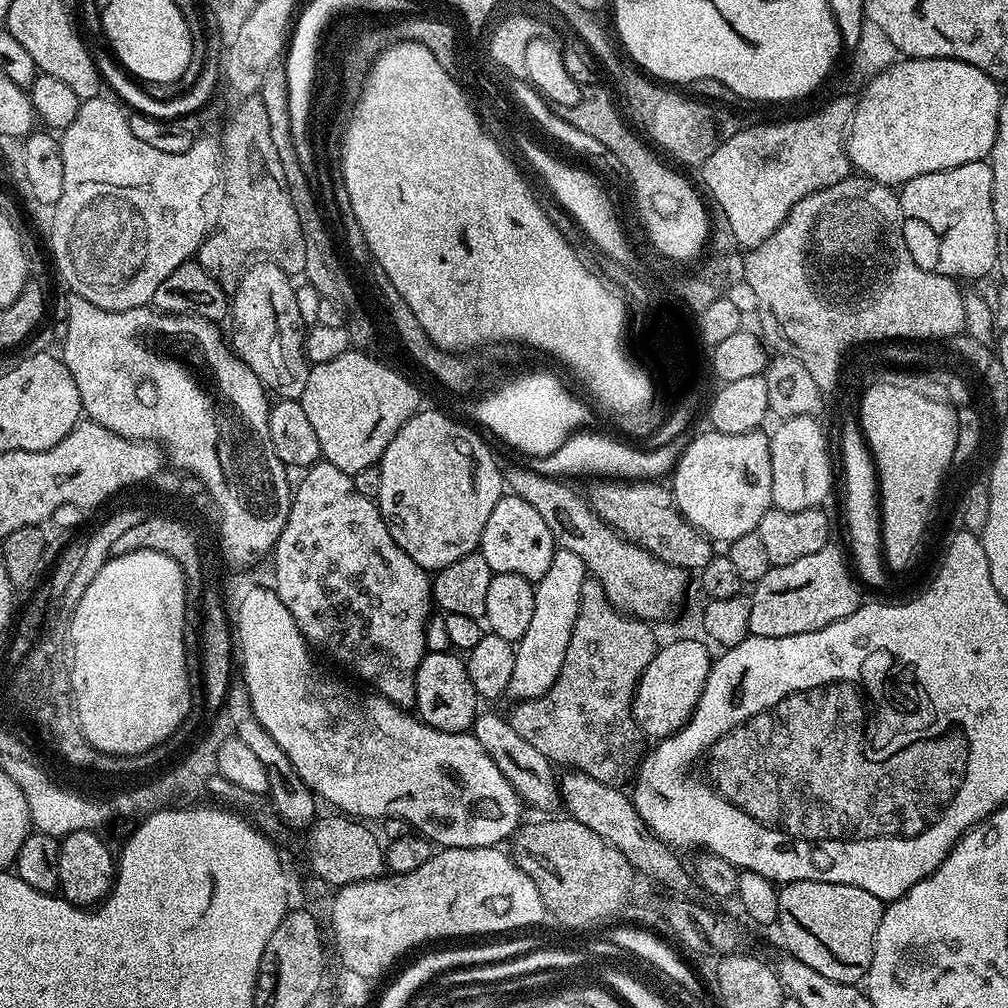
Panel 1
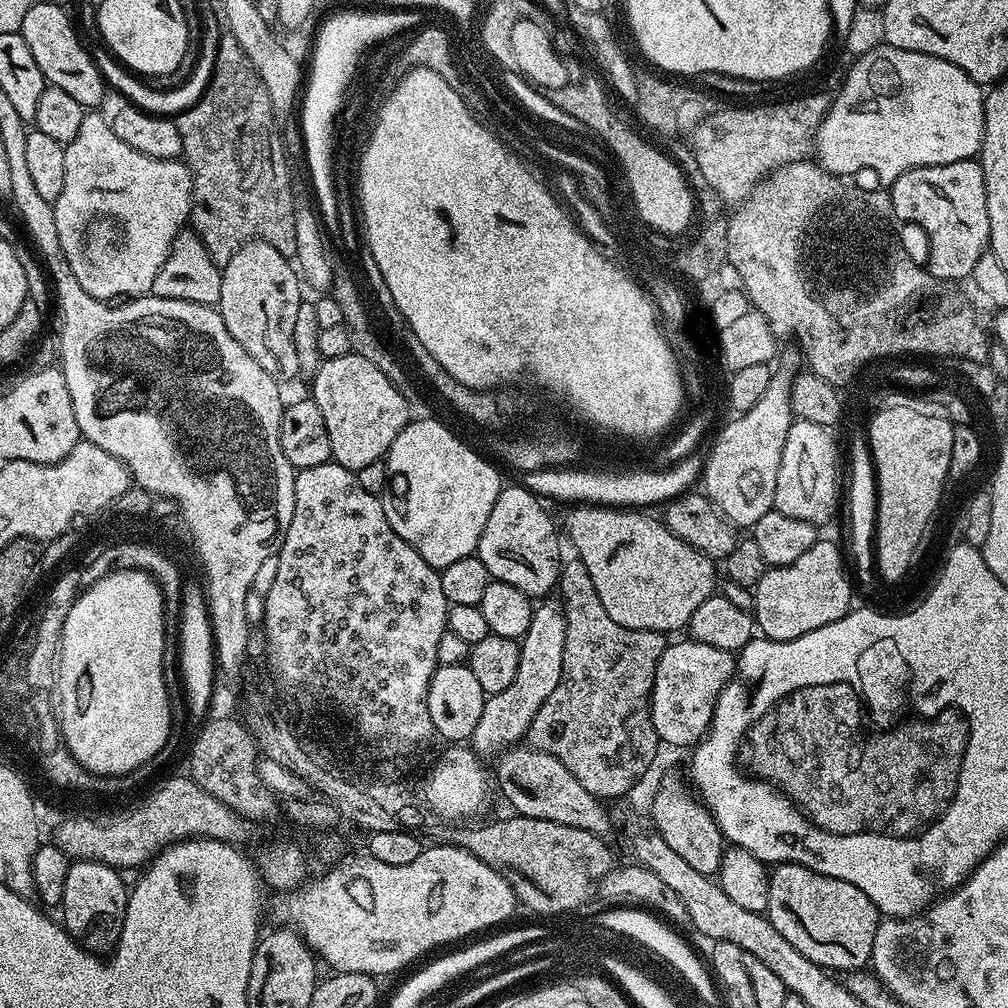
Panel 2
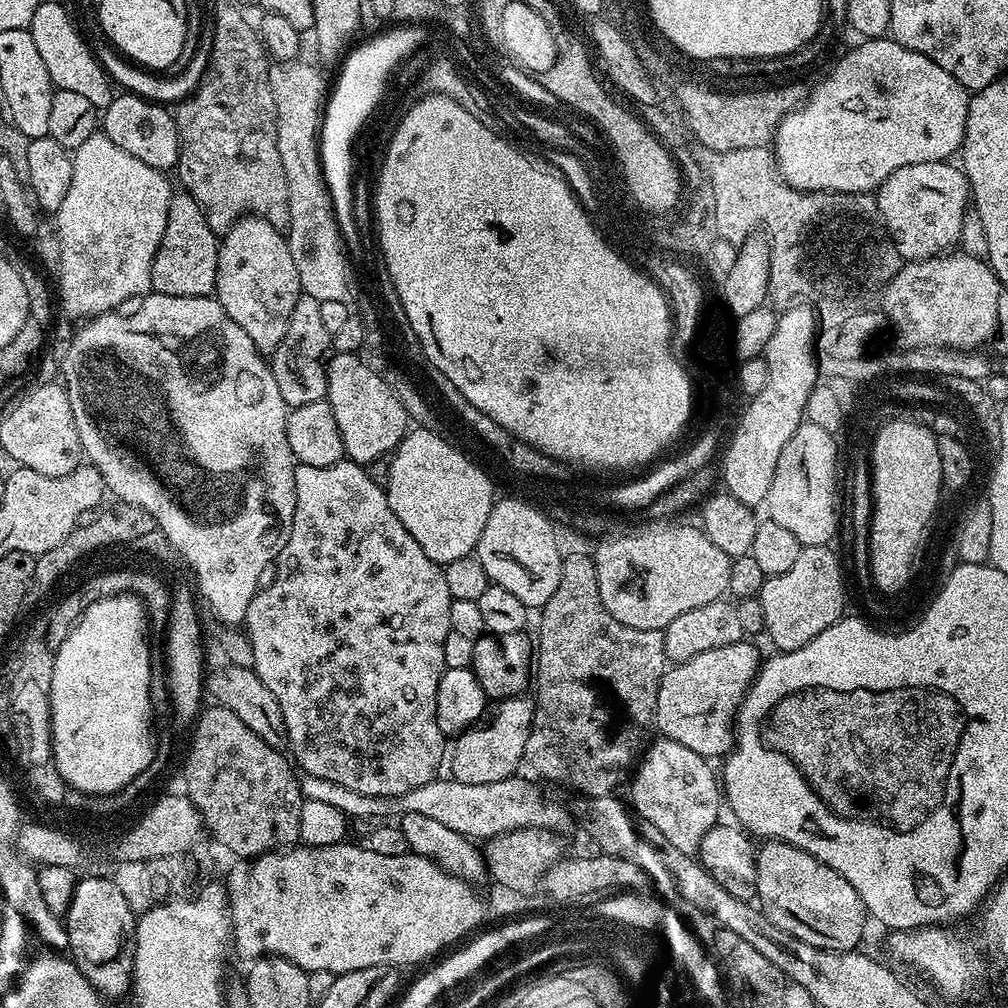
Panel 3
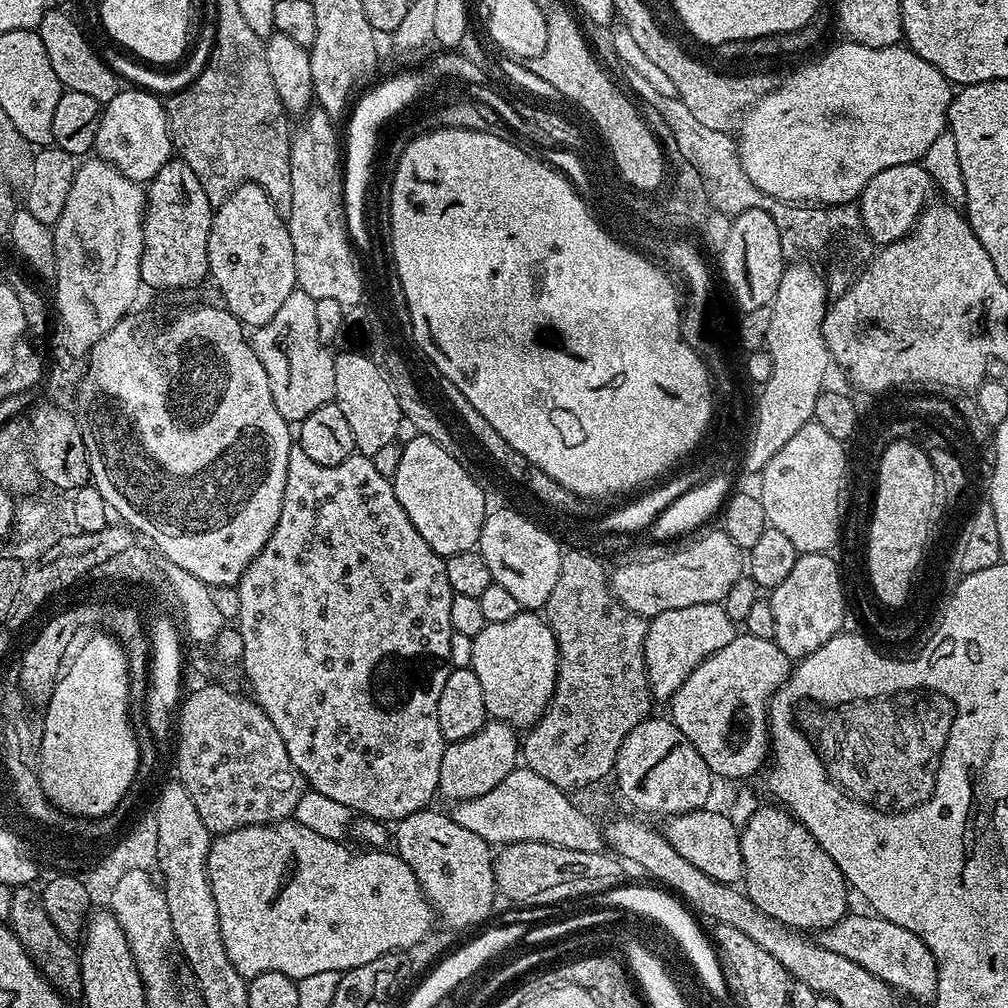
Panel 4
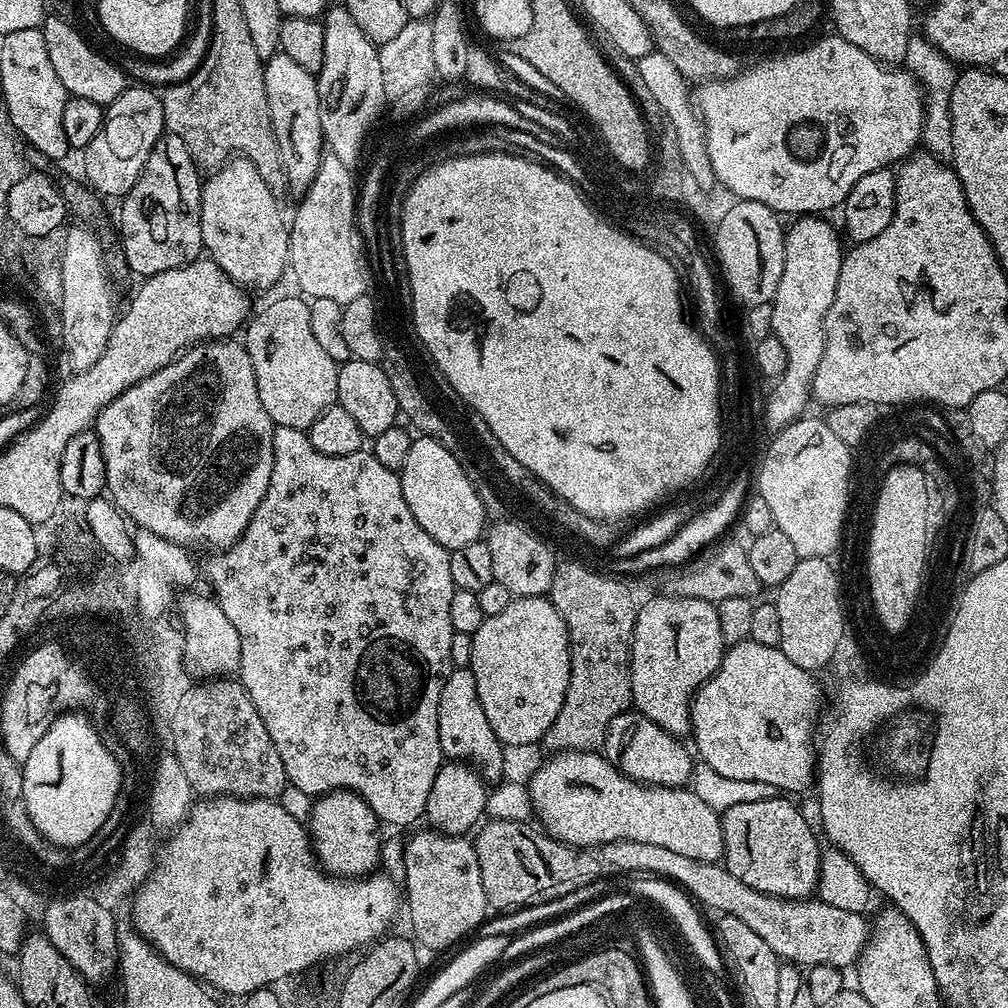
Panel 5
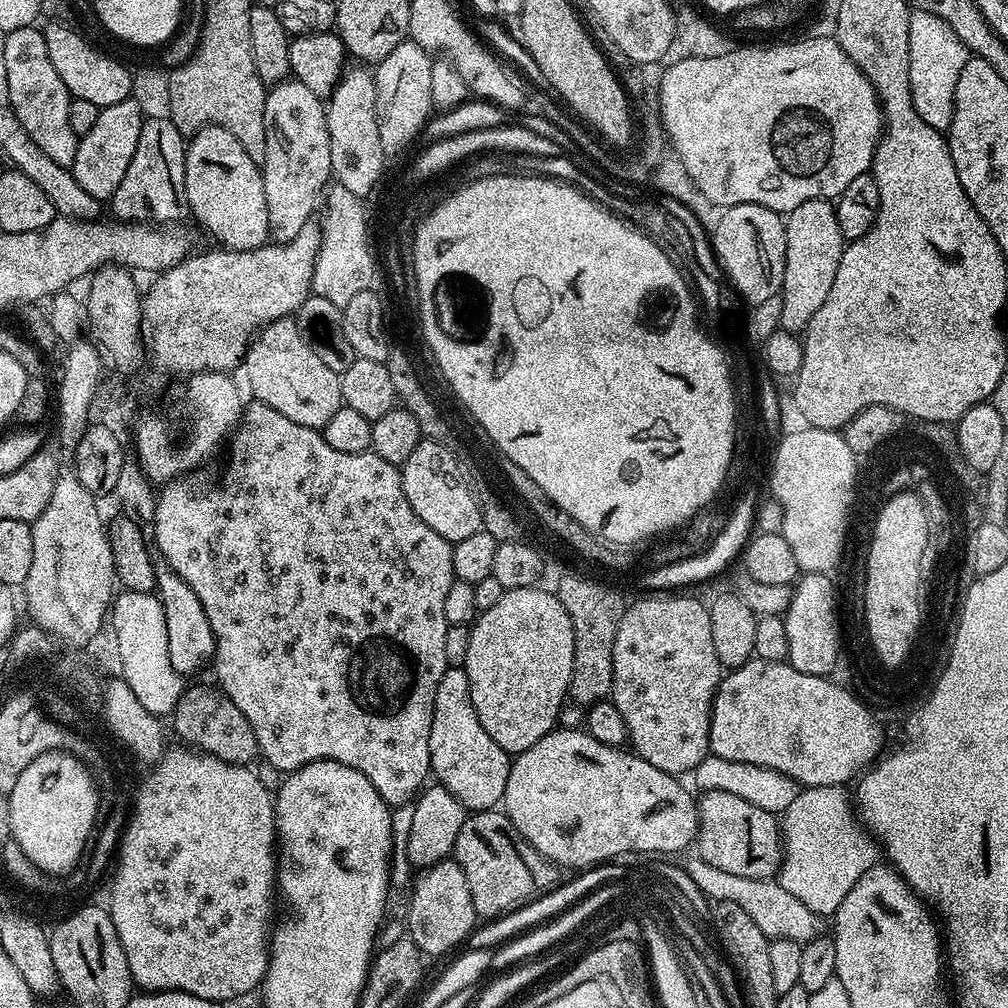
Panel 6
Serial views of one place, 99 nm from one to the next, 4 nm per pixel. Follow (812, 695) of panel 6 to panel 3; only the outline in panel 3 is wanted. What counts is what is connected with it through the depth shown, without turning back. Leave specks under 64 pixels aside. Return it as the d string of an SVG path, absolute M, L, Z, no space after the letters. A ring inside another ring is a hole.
M747 639L730 646L718 646L694 658L673 663L660 679L655 727L666 740L690 746L705 758L723 758L732 751L736 713L748 693L748 685L760 671L762 655Z

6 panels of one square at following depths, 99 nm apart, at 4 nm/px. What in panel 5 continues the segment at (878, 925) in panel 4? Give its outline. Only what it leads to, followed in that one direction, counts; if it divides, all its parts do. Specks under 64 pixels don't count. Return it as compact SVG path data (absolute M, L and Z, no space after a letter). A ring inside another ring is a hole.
M612 840L604 843L599 845L598 855L601 867L607 871L632 872L630 874L671 880L705 909L712 908L714 912L741 919L765 939L776 956L789 963L807 967L831 964L846 970L855 965L861 950L867 944L870 924L859 911L839 909L838 906L822 903L819 898L790 900L762 894L761 891L746 886L719 863L704 863L698 859L683 857L674 850L637 840Z

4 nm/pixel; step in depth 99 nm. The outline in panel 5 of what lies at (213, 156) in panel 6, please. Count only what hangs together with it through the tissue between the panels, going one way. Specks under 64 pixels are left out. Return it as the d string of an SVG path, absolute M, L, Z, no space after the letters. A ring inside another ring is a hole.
M242 155L229 159L211 173L212 176L203 181L200 190L200 217L202 218L202 242L207 259L227 274L235 284L245 290L252 288L272 288L280 280L280 275L286 272L290 261L288 259L289 225L286 216L280 213L277 193L266 186L266 178L258 174L258 166Z

